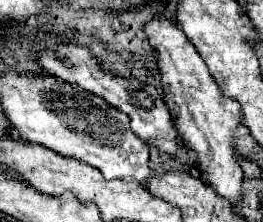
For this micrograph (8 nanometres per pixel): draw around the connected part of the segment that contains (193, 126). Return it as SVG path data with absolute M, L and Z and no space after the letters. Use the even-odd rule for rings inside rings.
M159 16L151 18L145 26L145 34L149 44L157 52L157 64L161 72L161 82L165 90L165 104L175 118L177 130L183 142L197 152L197 166L203 170L205 182L229 202L237 202L241 198L243 172L237 164L235 152L235 128L241 124L241 106L233 98L225 96L211 76L207 64L189 42L189 38L173 24L169 18Z

